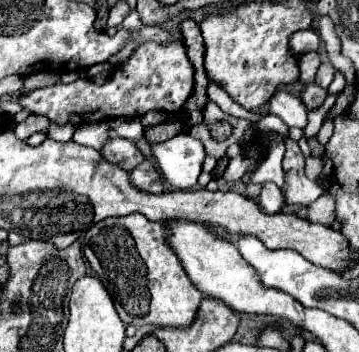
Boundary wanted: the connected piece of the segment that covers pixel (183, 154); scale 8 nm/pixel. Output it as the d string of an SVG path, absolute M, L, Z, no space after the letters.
M178 134L166 142L152 144L152 154L166 182L176 190L196 186L204 162L204 146L190 134Z

